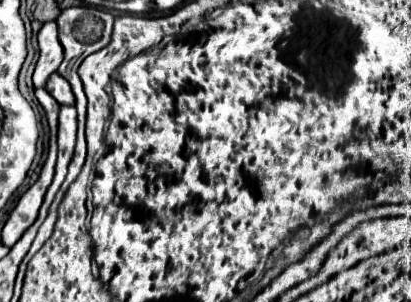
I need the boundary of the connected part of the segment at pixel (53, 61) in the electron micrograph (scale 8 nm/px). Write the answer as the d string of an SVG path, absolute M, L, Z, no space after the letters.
M55 21L45 23L41 27L37 39L39 39L41 55L39 55L35 73L33 73L33 85L45 87L49 75L55 73L63 61L63 47L61 47L59 37L57 37L57 23Z

